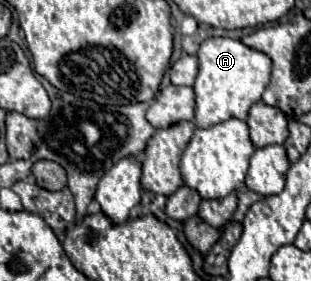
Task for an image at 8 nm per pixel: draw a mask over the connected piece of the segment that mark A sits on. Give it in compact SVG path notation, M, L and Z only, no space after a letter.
M208 38L200 44L196 54L200 58L200 72L194 82L196 92L196 126L208 128L230 118L248 118L248 110L262 98L272 74L272 60L260 52L244 46L232 38Z

